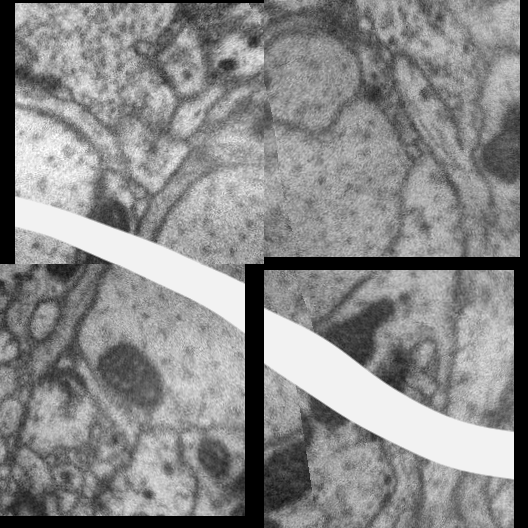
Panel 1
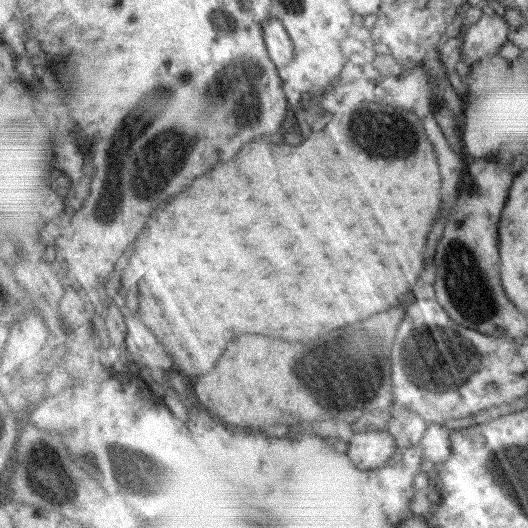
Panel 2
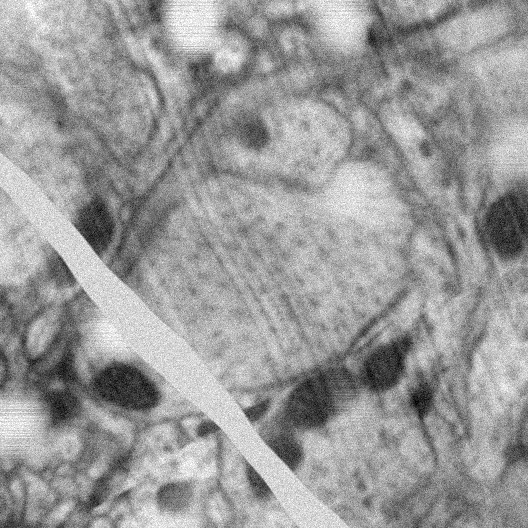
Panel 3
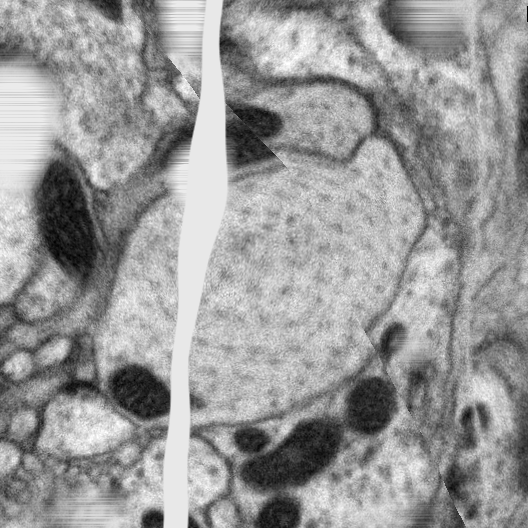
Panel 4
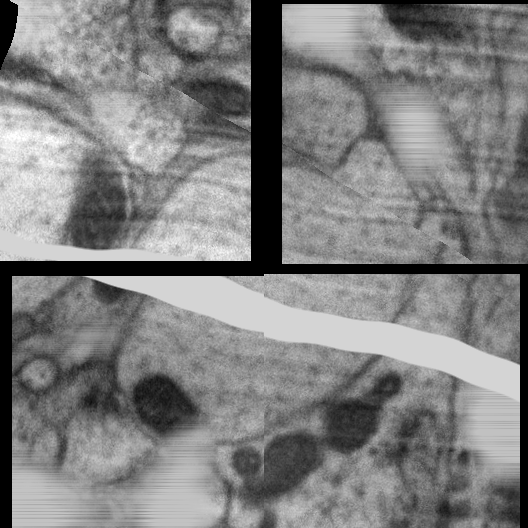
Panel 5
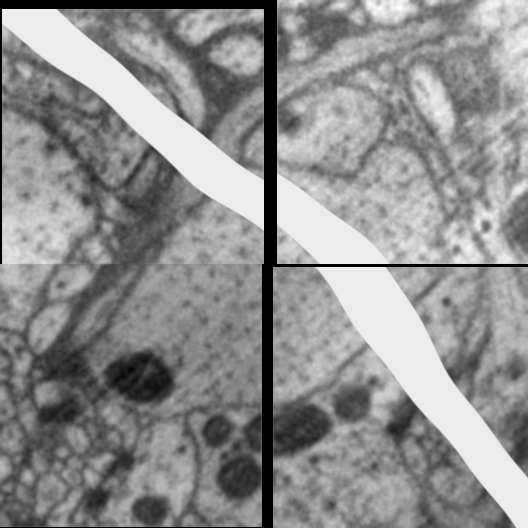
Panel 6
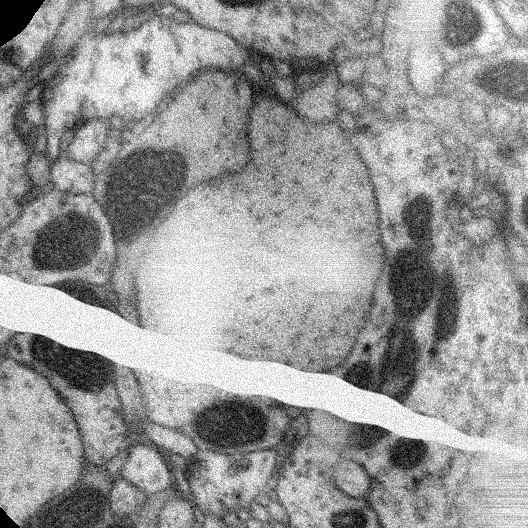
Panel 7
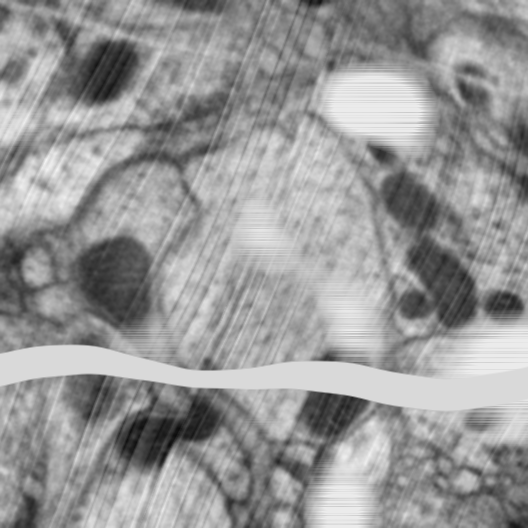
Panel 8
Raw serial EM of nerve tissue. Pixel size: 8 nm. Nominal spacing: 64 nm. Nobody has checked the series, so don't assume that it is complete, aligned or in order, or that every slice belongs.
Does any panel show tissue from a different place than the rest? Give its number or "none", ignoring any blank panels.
none

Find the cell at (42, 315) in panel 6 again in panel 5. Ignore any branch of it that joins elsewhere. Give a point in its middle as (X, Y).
(76, 353)

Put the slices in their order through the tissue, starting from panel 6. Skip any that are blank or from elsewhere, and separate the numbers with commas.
6, 3, 1, 5, 4, 8, 7, 2

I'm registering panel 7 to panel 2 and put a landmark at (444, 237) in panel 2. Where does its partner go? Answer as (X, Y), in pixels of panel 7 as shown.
(110, 379)

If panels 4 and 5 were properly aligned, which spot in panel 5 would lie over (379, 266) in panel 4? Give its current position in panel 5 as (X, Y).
(374, 286)

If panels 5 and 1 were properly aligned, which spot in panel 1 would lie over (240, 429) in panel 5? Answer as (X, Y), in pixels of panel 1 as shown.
(205, 413)

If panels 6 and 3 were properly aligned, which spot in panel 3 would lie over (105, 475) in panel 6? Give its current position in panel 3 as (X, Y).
(101, 478)

